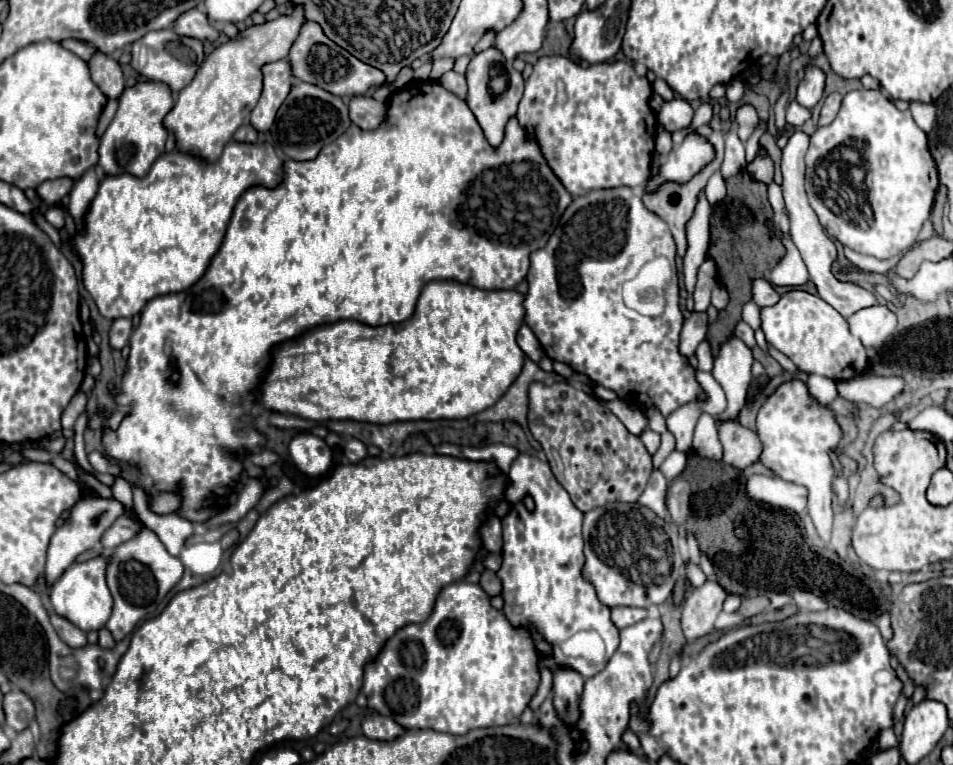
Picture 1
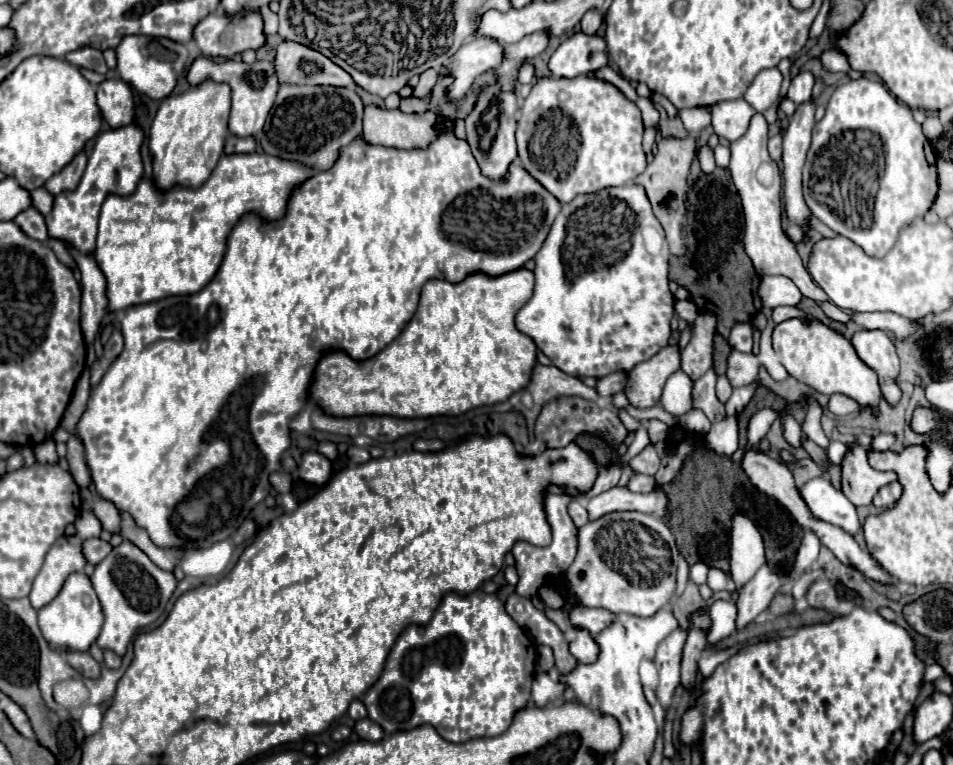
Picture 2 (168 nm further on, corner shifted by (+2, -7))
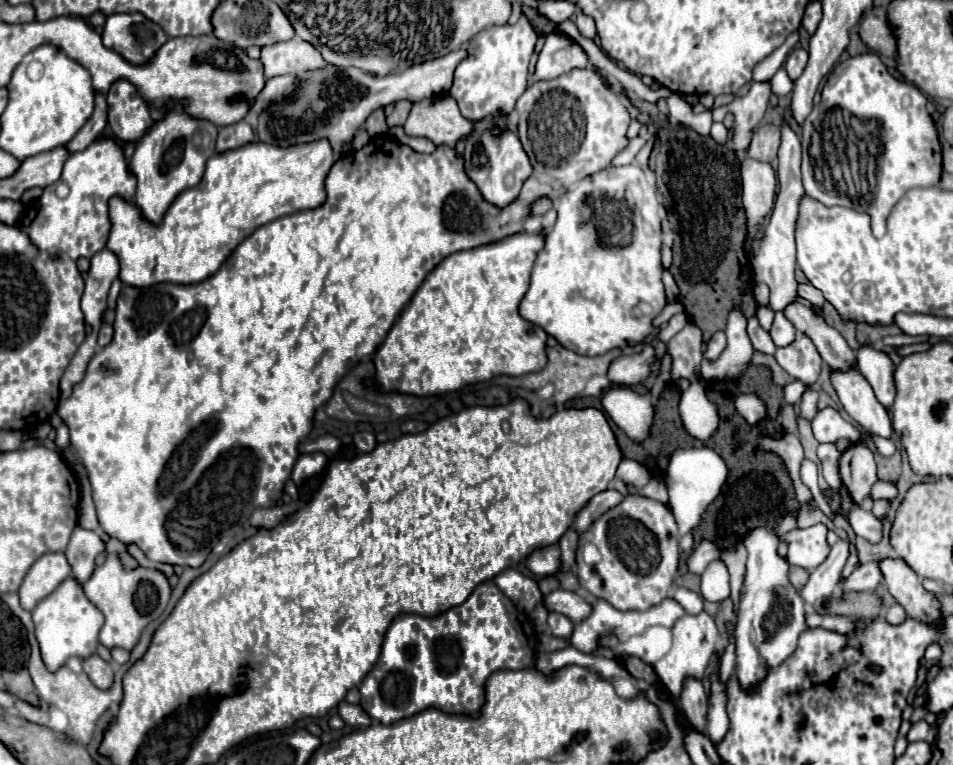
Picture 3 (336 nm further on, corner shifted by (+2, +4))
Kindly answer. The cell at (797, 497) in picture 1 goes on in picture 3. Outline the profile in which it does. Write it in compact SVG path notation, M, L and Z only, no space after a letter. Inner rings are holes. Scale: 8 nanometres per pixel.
M840 496L840 500L842 500L844 508L846 508L846 512L840 512L840 514L844 514L844 516L850 520L852 530L854 530L860 538L868 540L870 544L878 544L878 542L882 540L882 522L880 522L880 518L876 518L876 516L874 516L872 512L868 512L868 510L854 508L854 506L852 506L852 500L850 500L848 496Z

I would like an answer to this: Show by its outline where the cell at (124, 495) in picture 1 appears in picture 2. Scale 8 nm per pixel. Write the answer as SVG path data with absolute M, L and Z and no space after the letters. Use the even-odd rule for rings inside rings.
M122 541L118 547L114 547L112 553L96 565L90 581L104 611L104 627L96 643L102 649L112 649L118 655L126 653L128 643L142 627L148 627L164 613L164 607L176 589L174 573L154 565L152 559L130 541Z

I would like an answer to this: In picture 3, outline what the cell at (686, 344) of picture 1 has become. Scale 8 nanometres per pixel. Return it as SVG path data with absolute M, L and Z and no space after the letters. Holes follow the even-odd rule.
M646 346L640 354L622 354L608 366L608 380L618 386L634 386L648 378L654 348Z

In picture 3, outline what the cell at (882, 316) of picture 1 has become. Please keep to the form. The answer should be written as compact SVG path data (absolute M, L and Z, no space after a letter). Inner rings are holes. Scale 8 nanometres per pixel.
M862 346L856 352L856 360L858 360L858 370L860 374L868 380L868 384L874 390L874 396L878 398L878 402L890 410L894 396L896 396L896 388L892 384L892 360L880 352L874 350L872 346Z

